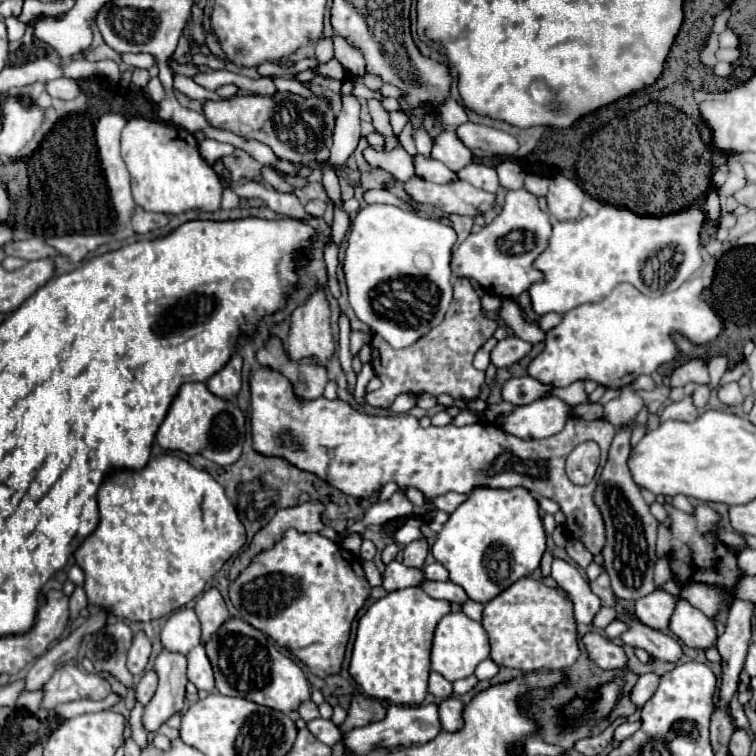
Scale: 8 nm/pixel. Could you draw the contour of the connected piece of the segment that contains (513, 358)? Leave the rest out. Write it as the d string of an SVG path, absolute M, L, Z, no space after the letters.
M507 336L497 342L497 346L491 352L491 360L497 368L509 368L511 364L519 362L527 352L531 350L531 344L525 340L519 340L517 336Z

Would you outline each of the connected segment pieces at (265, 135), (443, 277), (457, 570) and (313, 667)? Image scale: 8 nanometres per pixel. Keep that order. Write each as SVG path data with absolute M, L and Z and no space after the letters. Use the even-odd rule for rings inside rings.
M277 92L271 98L267 98L267 96L241 96L241 98L235 96L235 98L221 100L221 102L205 102L203 116L205 116L207 124L213 128L229 130L237 136L255 138L255 140L267 144L275 152L275 156L281 160L289 160L293 164L307 166L311 162L329 158L335 118L333 118L329 104L325 104L319 96L301 98L301 96L287 94L287 92ZM299 110L321 116L321 124L311 128L309 124L305 124L301 120Z
M367 204L365 208L359 208L357 216L351 220L347 250L343 258L347 296L357 318L367 324L377 336L381 336L391 348L405 348L423 338L431 328L443 322L445 312L453 300L449 260L455 242L455 230L437 220L419 218L417 214L401 210L397 206Z
M475 488L475 492L471 492L469 498L449 516L431 552L435 560L447 568L449 580L459 584L471 600L483 604L499 596L499 592L509 588L515 580L535 572L539 568L539 560L545 548L547 548L547 540L545 540L543 522L539 518L539 504L525 488L511 488L511 490Z
M291 528L275 542L273 548L259 552L251 560L251 564L231 584L229 598L243 620L271 636L279 646L289 648L289 652L311 670L311 674L325 678L327 674L339 674L351 634L351 622L363 608L369 592L371 586L363 576L359 558L321 534L301 534Z

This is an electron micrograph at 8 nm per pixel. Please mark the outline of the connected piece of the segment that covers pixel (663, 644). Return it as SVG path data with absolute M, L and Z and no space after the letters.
M627 620L629 630L621 636L621 640L633 648L643 648L651 658L663 660L663 662L677 662L683 656L681 644L673 640L671 636L653 630L637 620Z

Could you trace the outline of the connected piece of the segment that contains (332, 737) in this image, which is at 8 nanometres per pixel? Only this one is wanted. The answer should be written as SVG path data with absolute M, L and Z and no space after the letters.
M315 718L315 720L309 720L307 722L307 730L319 738L323 744L327 746L333 746L341 740L341 732L339 728L331 722L331 720L323 720L323 718Z

